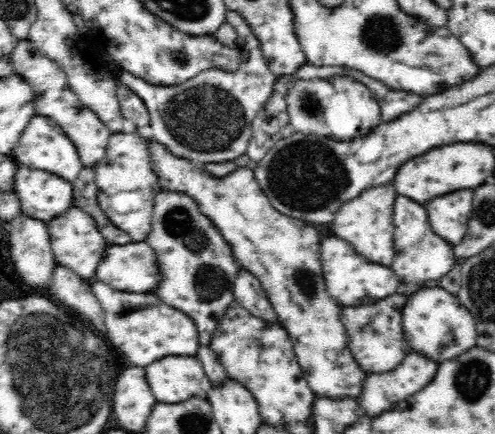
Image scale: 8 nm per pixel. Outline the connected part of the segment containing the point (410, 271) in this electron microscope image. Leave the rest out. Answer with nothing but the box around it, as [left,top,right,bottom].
[389,195,454,283]

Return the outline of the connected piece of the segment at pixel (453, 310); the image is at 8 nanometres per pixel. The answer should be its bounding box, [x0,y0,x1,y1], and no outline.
[402,288,477,362]

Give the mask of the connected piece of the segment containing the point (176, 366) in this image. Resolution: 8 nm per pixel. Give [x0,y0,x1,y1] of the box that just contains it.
[146,356,212,404]

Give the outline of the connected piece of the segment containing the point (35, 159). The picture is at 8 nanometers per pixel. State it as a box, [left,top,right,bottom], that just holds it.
[11,114,83,183]

